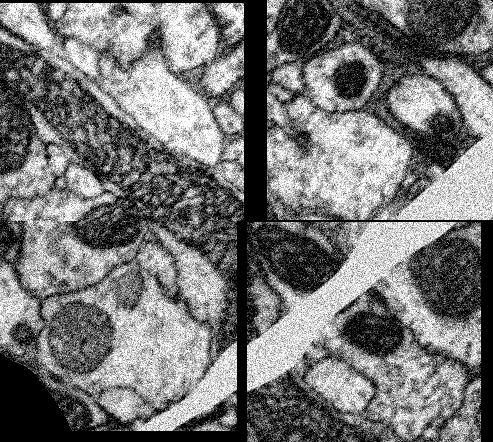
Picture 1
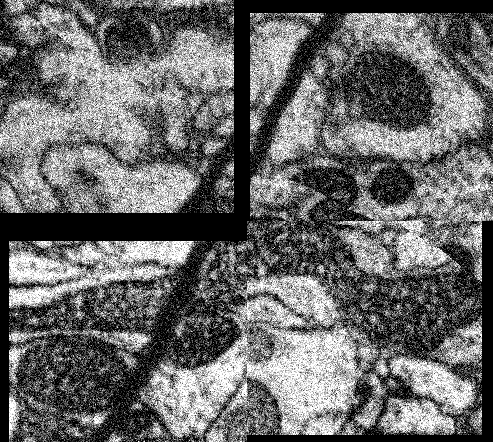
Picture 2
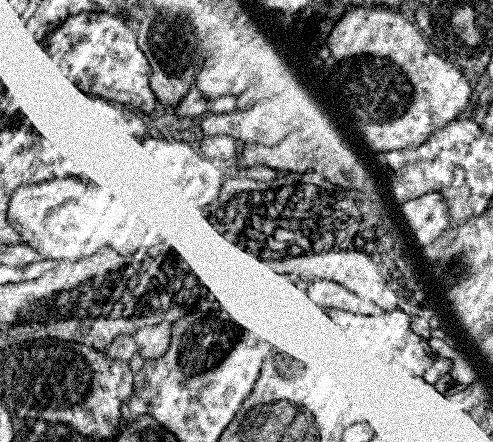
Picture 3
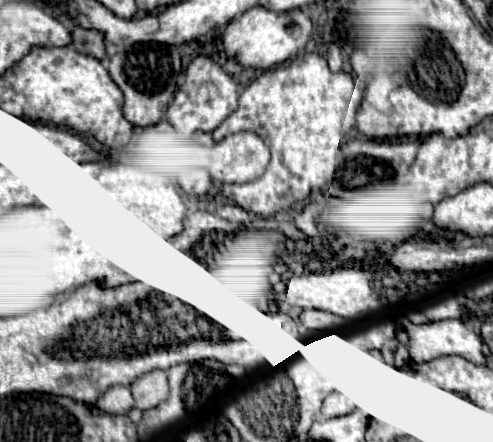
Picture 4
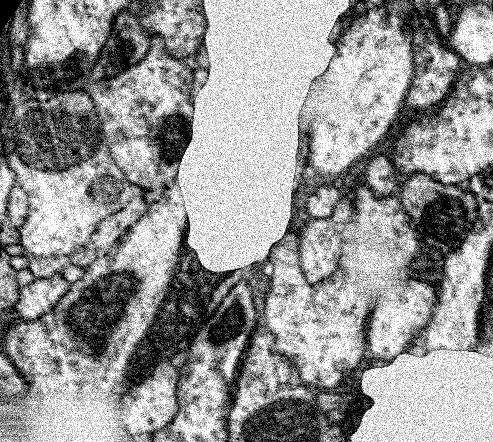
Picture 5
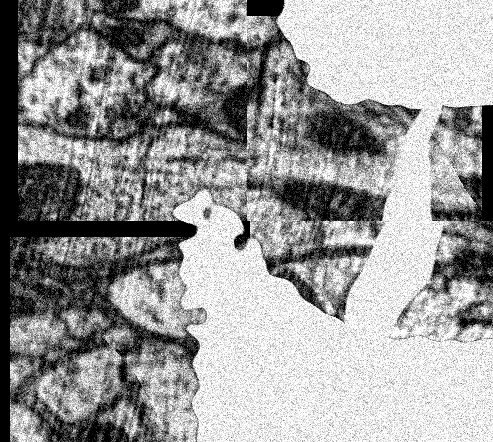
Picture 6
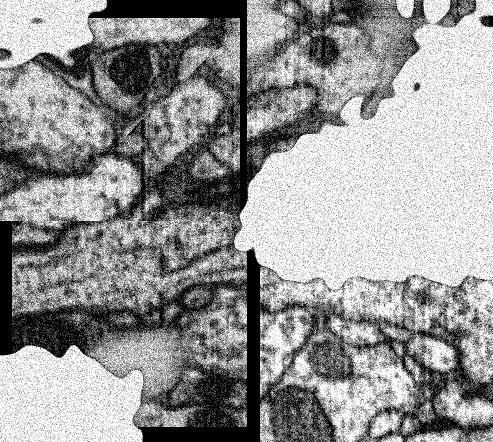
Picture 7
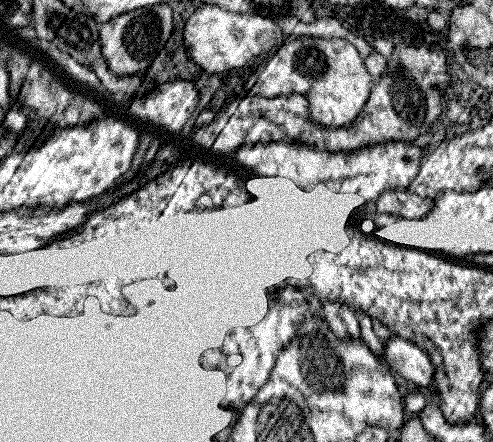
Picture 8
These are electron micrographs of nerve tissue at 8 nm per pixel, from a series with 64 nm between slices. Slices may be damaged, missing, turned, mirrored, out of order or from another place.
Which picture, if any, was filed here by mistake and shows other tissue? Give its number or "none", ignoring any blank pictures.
none

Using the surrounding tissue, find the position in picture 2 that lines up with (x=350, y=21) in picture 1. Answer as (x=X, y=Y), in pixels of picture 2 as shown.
(x=154, y=17)

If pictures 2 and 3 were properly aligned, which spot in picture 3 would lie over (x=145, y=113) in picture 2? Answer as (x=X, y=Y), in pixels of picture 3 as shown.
(x=141, y=109)

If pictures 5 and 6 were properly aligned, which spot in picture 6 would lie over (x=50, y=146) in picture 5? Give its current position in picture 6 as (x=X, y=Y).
(x=24, y=0)

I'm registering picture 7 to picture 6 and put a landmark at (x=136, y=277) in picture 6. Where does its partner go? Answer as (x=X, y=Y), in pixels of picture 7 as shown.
(x=128, y=205)

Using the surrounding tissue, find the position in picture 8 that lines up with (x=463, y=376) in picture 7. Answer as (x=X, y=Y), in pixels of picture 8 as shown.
(x=448, y=393)

